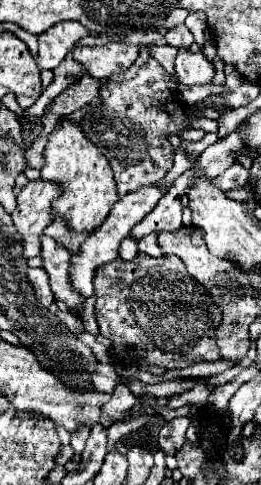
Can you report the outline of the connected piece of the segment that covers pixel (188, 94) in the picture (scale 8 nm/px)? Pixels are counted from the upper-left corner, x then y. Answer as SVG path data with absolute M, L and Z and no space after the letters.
M178 85L179 94L181 93L181 101L185 105L194 105L199 100L203 100L211 94L220 95L230 92L227 85L215 86L215 85L195 85L188 89L184 85Z

